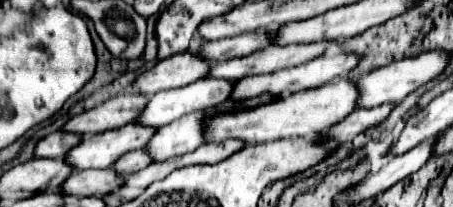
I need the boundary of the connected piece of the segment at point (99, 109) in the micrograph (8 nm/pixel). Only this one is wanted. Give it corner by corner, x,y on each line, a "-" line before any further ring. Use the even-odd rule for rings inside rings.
143,93
117,95
81,115
71,117
63,129
83,135
119,129
127,123
137,121
139,113
143,111
143,105
147,105
147,97
143,97

